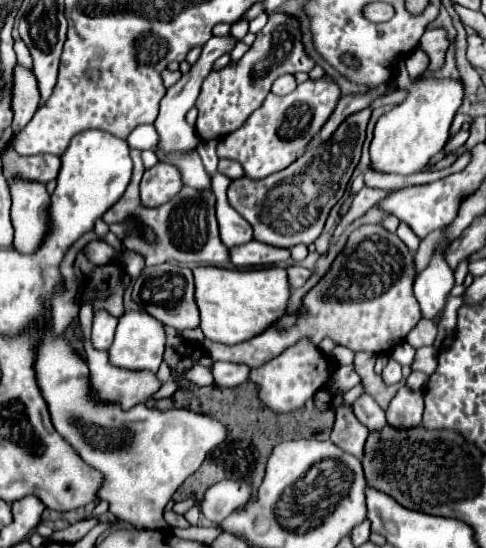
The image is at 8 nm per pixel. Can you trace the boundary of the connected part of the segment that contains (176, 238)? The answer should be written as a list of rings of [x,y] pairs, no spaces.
[[[130,150],[130,158],[134,162],[132,180],[130,180],[126,192],[122,194],[122,198],[114,206],[110,206],[110,210],[106,210],[106,214],[102,218],[108,224],[130,222],[130,220],[142,222],[142,226],[150,226],[150,230],[154,230],[154,236],[158,236],[158,242],[154,242],[154,246],[150,246],[150,242],[146,242],[146,238],[138,238],[138,234],[126,234],[124,246],[128,250],[140,252],[146,258],[148,266],[162,264],[168,260],[186,262],[186,264],[192,264],[192,262],[194,264],[210,264],[210,266],[230,264],[228,248],[222,244],[222,240],[218,236],[214,192],[212,190],[194,190],[194,188],[182,186],[182,190],[170,202],[166,202],[162,206],[146,208],[146,206],[142,206],[140,194],[138,194],[138,184],[140,184],[140,178],[144,174],[140,150]]]

